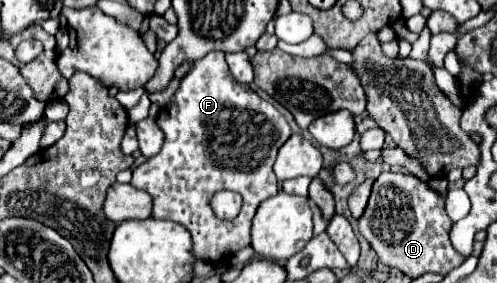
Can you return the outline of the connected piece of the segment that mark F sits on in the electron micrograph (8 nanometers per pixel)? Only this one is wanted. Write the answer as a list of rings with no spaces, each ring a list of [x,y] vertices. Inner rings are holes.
[[[211,51],[203,59],[191,63],[191,69],[181,79],[181,85],[175,91],[171,103],[161,109],[157,123],[165,133],[165,143],[155,157],[133,169],[131,185],[147,191],[153,197],[155,219],[175,221],[191,233],[197,259],[207,263],[229,261],[237,251],[251,243],[251,219],[259,203],[279,191],[279,181],[273,173],[273,163],[279,147],[291,135],[287,119],[269,101],[261,99],[249,85],[243,85],[233,79],[225,63],[223,51]],[[221,189],[235,191],[243,197],[241,213],[233,221],[217,219],[209,207],[209,199]]]

